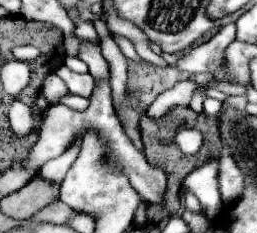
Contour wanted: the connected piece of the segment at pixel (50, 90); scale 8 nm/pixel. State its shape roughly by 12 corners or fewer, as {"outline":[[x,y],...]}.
{"outline":[[55,72],[43,80],[43,96],[49,104],[69,94],[65,82]]}

